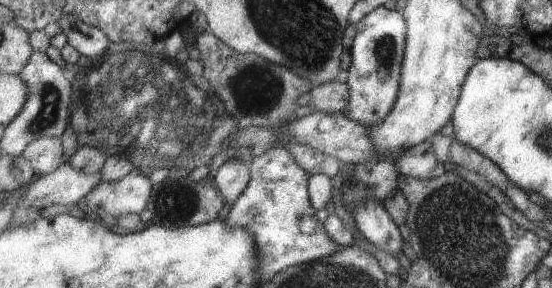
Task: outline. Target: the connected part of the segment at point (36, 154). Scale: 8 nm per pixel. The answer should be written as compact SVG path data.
M41 137L23 152L39 176L55 173L63 163L63 142L59 137Z

